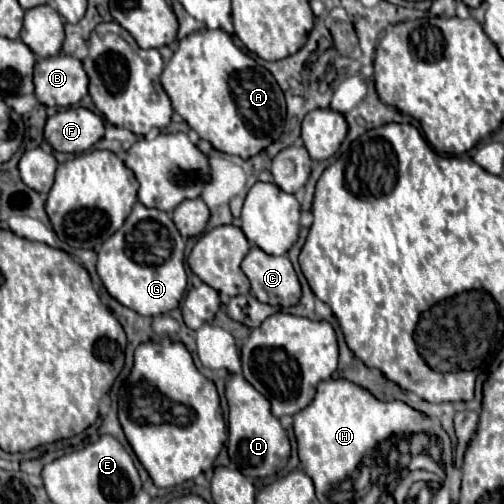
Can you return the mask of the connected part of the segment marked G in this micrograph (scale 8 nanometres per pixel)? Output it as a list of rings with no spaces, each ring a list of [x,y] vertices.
[[[137,202],[125,224],[101,246],[97,272],[117,302],[141,316],[159,316],[177,308],[185,294],[187,274],[183,262],[185,242],[173,220],[157,208],[145,208]]]

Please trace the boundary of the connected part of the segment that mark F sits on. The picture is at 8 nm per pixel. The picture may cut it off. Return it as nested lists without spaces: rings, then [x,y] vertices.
[[[67,108],[47,118],[45,140],[57,152],[85,152],[105,134],[103,118],[87,108]]]

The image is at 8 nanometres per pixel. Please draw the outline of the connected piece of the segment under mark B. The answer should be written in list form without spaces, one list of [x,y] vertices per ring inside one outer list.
[[[57,54],[35,62],[35,96],[45,106],[75,106],[89,86],[89,76],[75,56]]]

